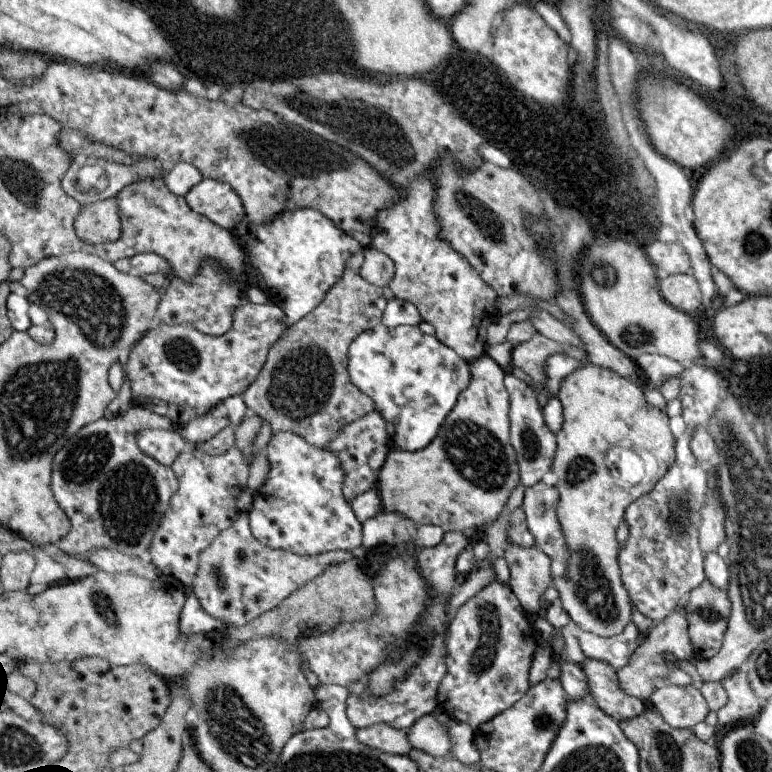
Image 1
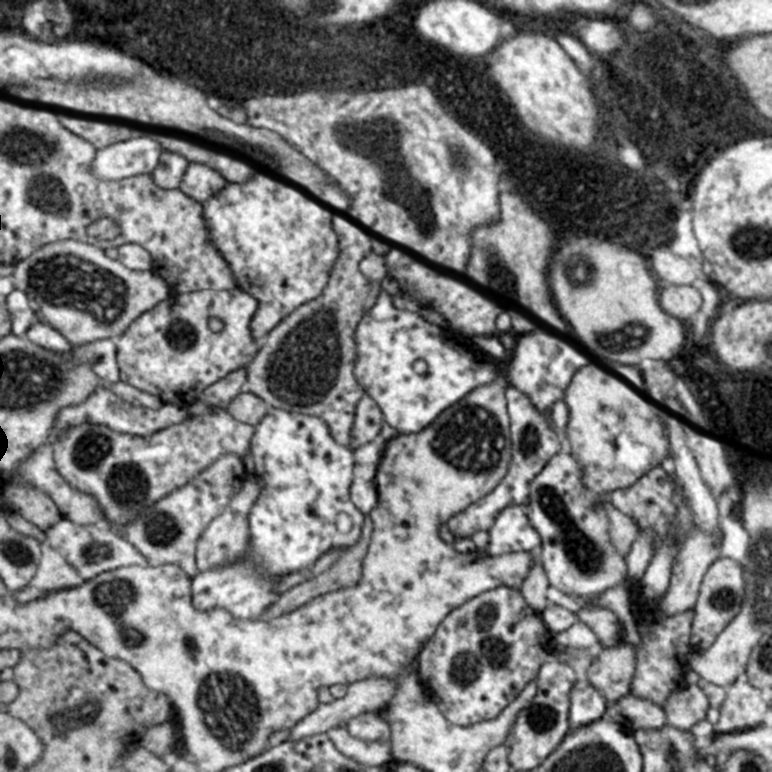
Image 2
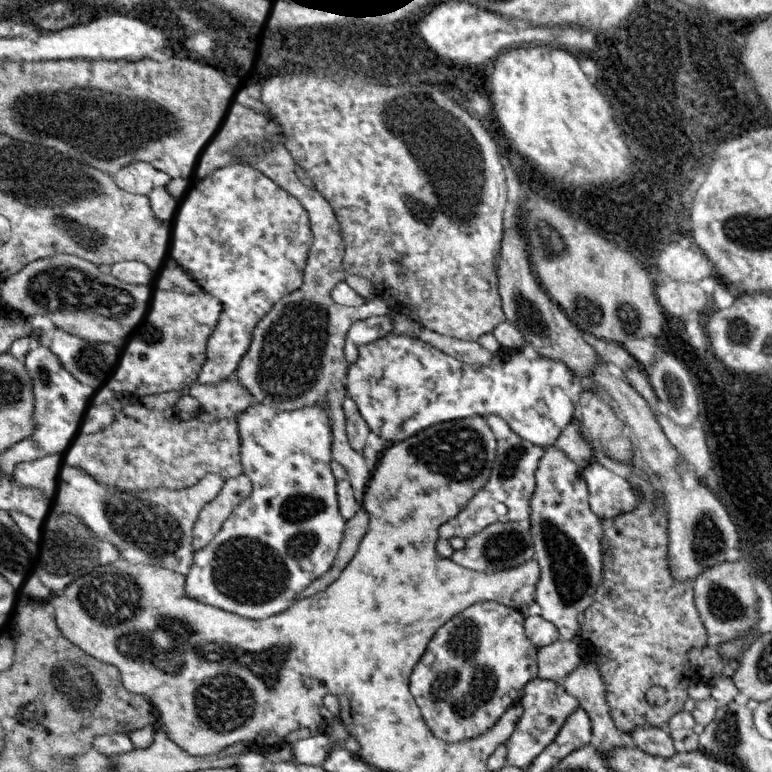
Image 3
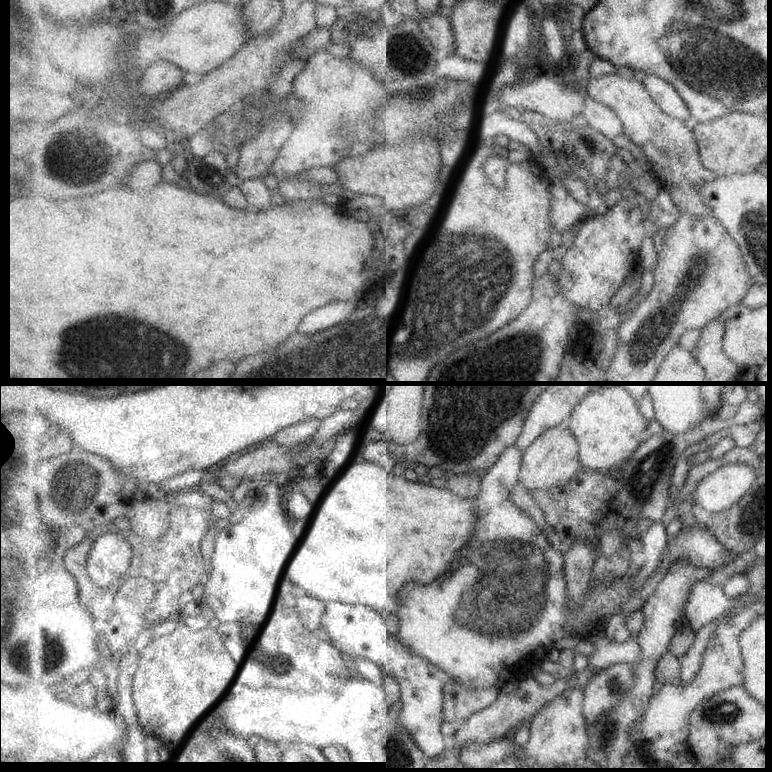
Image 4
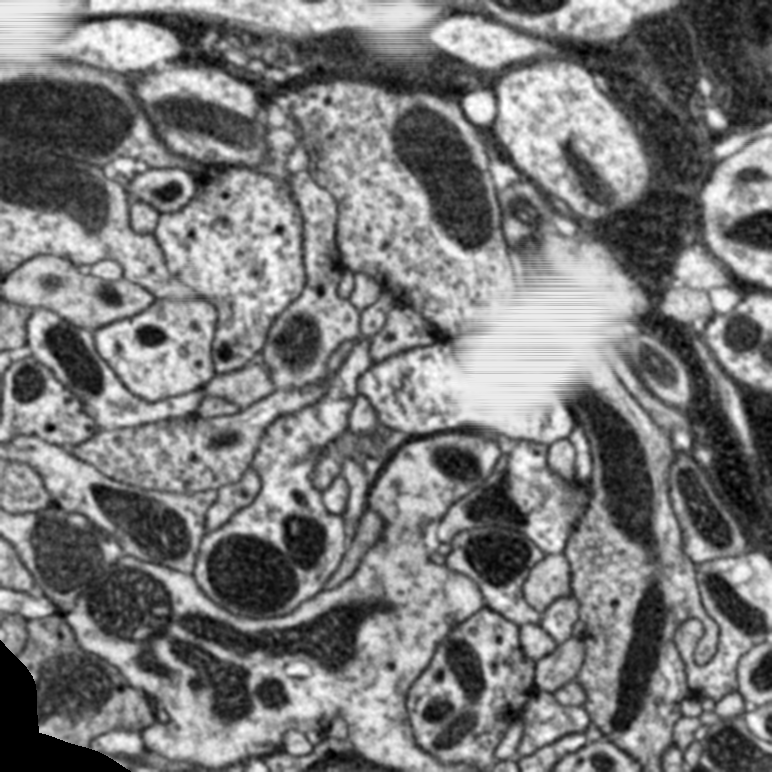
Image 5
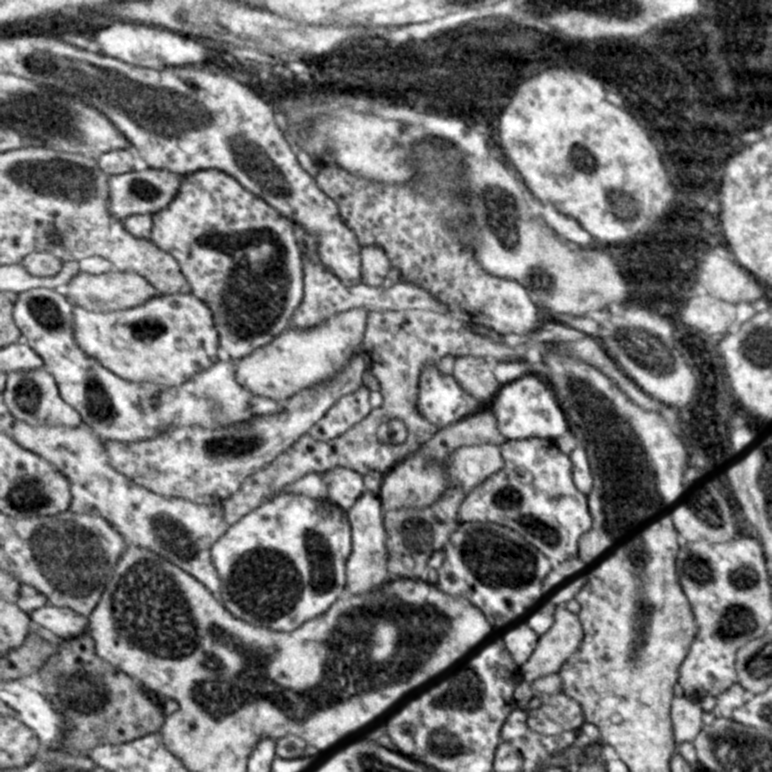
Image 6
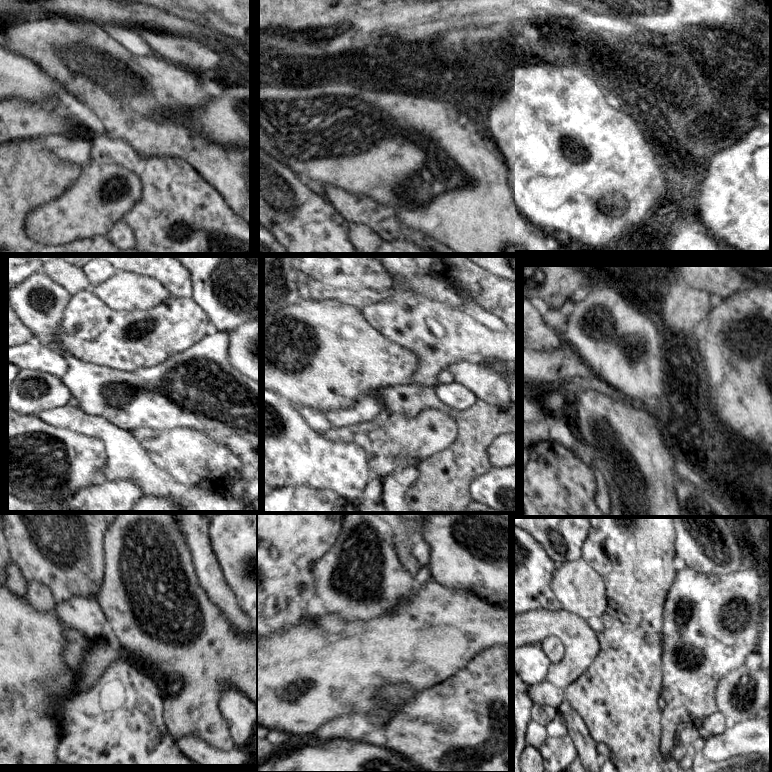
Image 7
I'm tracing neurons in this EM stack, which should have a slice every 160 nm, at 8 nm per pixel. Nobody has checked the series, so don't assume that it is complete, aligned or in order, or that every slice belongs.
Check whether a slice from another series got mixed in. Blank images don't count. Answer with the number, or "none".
4

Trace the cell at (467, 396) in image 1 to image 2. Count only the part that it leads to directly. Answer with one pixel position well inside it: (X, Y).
(233, 682)

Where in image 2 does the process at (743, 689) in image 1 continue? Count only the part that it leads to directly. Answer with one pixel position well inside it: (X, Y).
(741, 710)

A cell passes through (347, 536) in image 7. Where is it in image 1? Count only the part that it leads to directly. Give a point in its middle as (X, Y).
(304, 388)

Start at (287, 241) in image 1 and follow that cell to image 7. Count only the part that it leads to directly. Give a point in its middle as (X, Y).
(238, 269)

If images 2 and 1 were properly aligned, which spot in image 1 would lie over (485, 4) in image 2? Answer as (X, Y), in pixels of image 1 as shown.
(486, 1)

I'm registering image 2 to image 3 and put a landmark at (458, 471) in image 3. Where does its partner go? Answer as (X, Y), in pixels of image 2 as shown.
(468, 459)

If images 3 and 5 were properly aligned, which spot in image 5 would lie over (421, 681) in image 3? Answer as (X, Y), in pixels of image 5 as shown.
(425, 682)

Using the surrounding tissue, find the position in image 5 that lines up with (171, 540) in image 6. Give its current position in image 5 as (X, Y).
(160, 536)

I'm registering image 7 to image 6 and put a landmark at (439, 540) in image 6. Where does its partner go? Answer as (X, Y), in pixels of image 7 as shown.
(441, 527)

